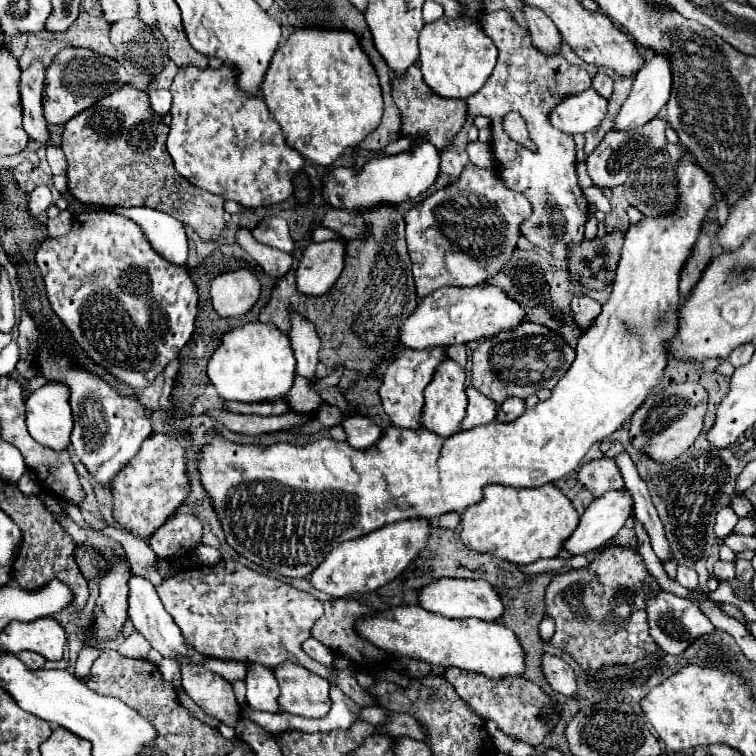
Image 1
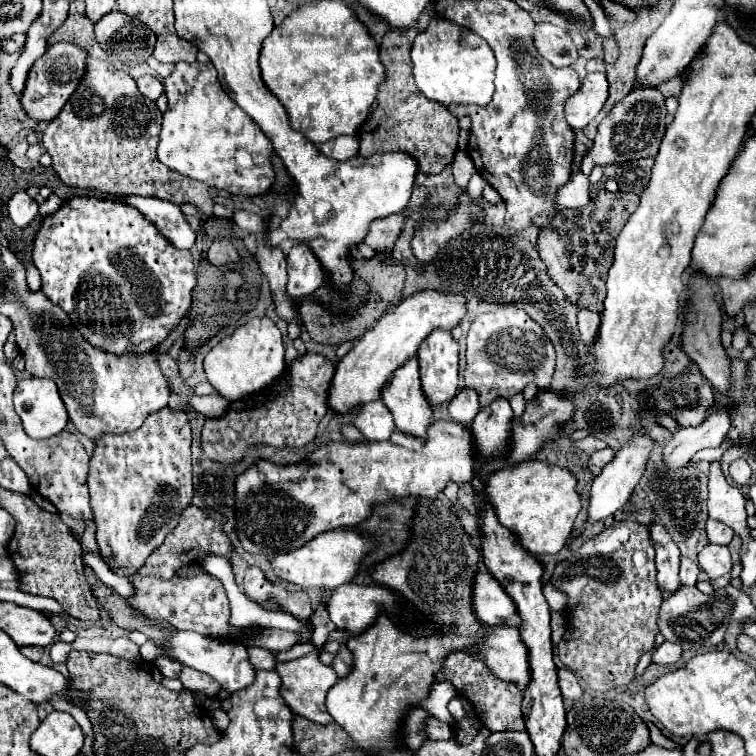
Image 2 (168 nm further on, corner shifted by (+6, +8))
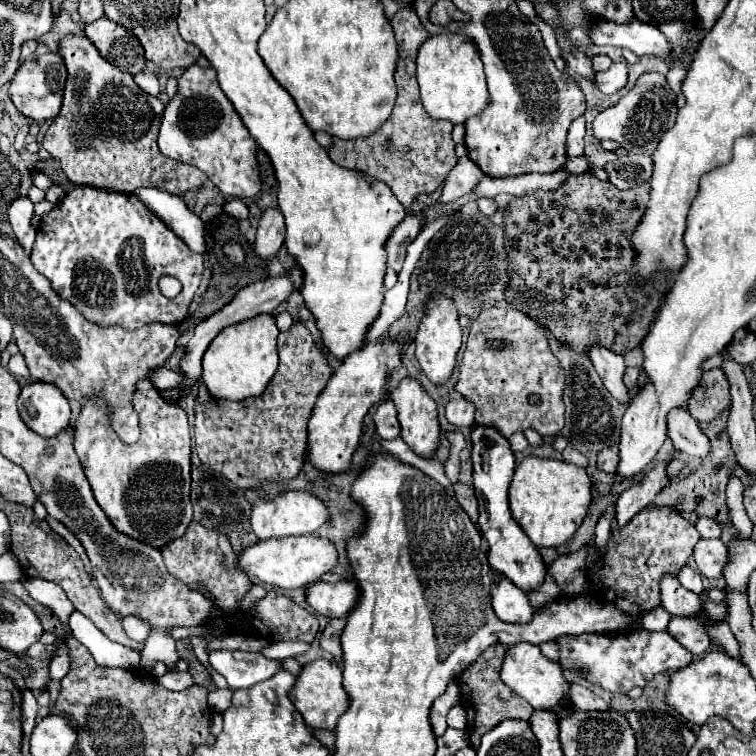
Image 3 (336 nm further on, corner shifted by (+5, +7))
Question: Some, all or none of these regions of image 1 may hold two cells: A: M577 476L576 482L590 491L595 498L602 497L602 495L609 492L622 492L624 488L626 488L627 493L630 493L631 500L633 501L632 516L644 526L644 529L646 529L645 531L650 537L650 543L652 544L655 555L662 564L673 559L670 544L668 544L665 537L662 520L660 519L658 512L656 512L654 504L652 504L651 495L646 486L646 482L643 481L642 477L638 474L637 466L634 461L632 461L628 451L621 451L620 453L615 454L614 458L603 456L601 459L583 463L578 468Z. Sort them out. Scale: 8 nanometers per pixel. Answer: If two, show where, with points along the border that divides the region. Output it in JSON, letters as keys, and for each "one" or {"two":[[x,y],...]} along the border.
{"A":{"two":[[613,458],[619,473],[625,487]]}}

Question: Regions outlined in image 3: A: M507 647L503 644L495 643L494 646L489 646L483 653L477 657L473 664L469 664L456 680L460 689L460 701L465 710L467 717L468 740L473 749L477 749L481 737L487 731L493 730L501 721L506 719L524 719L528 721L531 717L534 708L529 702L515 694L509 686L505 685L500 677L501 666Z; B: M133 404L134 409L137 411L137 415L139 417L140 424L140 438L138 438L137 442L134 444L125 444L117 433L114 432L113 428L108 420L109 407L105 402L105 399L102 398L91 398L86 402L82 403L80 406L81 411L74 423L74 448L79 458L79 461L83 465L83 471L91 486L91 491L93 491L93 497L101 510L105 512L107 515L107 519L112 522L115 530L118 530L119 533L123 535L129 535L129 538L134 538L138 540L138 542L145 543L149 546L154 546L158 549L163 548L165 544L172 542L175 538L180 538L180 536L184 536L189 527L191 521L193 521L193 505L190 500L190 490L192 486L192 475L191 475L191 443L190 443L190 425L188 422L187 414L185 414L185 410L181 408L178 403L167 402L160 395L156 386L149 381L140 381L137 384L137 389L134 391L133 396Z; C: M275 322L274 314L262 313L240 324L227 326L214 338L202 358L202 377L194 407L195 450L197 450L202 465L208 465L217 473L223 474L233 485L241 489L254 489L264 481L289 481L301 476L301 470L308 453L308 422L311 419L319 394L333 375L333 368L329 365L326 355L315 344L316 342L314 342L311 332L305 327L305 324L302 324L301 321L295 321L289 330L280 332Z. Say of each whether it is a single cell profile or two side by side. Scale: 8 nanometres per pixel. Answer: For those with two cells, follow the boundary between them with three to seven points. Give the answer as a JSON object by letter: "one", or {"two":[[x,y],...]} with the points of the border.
{"A":"one","B":"one","C":{"two":[[280,332],[277,336],[277,366],[259,395],[240,400],[217,398],[200,381]]}}

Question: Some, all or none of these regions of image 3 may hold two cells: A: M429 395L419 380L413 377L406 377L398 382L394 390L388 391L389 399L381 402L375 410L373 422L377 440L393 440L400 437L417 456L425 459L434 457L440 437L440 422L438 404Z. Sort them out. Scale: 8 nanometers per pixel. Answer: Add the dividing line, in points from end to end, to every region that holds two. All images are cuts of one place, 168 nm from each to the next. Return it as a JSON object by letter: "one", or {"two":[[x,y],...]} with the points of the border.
{"A":{"two":[[389,399],[392,401],[397,413],[400,436]]}}

